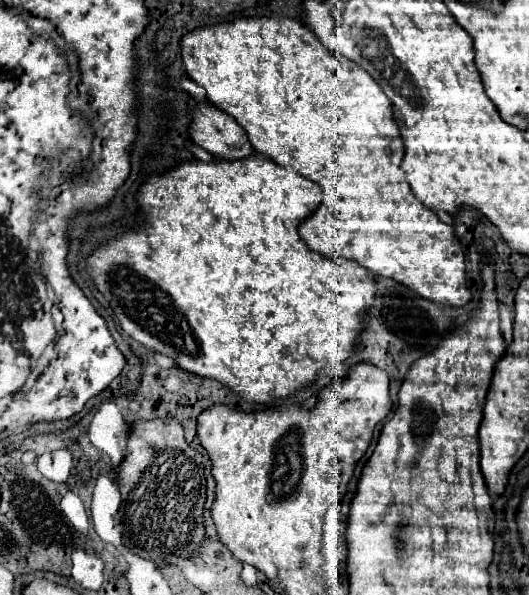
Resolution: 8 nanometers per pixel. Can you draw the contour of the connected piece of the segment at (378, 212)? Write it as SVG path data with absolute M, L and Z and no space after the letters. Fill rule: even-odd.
M240 17L240 19L232 19L226 21L222 25L208 25L206 29L194 29L194 33L186 33L186 37L182 37L182 63L184 63L184 71L190 79L194 79L200 87L206 89L206 97L212 105L216 105L218 109L222 109L224 113L232 115L238 125L242 125L246 129L248 141L252 143L254 151L258 153L266 153L270 159L280 161L284 165L290 165L294 171L298 171L300 175L304 175L306 179L312 179L314 183L318 183L324 191L324 199L322 203L316 207L316 211L312 215L308 215L298 231L300 231L300 239L316 253L326 255L326 257L340 257L340 259L354 259L358 261L362 267L370 269L376 275L384 275L384 277L392 277L398 283L408 285L410 289L414 289L420 297L432 299L432 301L442 301L442 303L450 303L450 305L464 305L470 301L470 291L466 289L466 277L464 277L464 253L462 253L462 245L452 229L452 225L442 223L438 219L438 215L430 209L426 209L422 203L418 203L418 199L414 197L414 193L410 191L410 185L404 179L404 173L400 169L400 161L402 161L402 139L400 139L400 131L394 123L392 117L392 105L388 101L388 97L384 95L384 91L378 87L378 83L358 65L350 63L350 69L342 67L340 59L336 53L332 53L330 49L326 49L314 35L312 31L290 19L290 17Z

